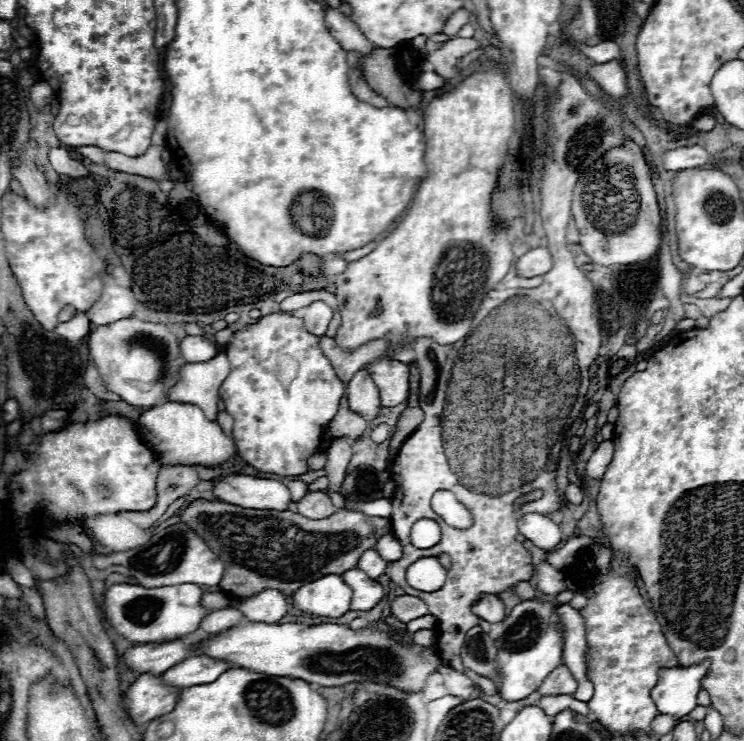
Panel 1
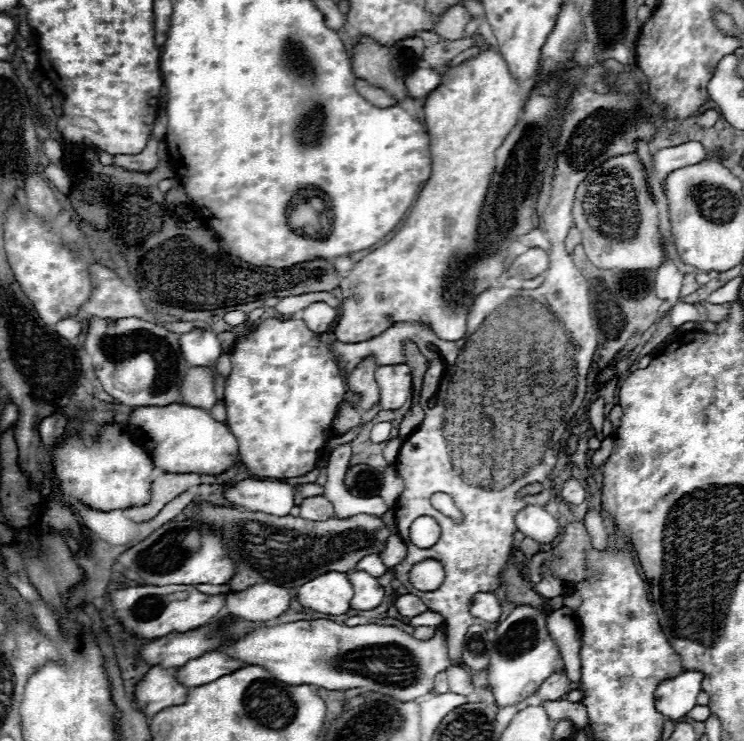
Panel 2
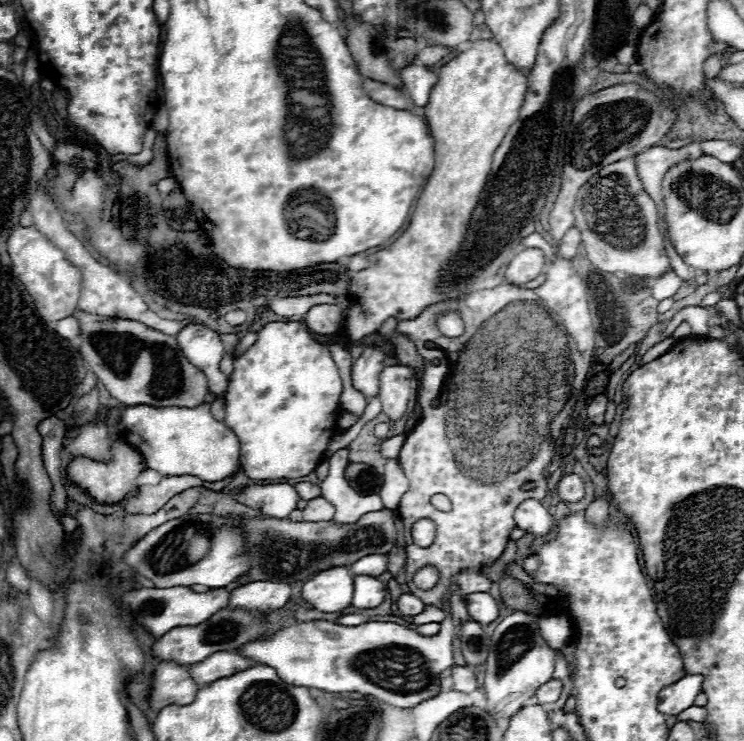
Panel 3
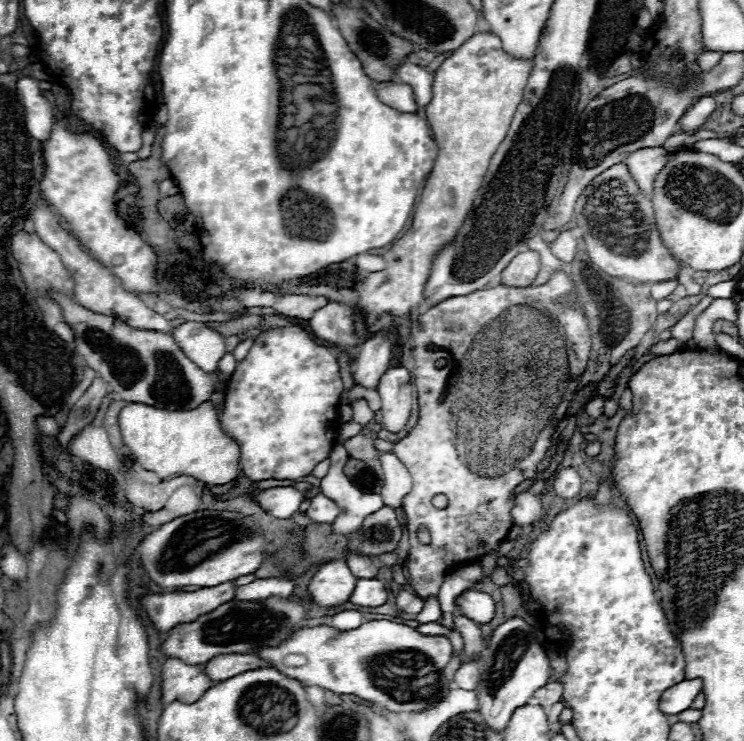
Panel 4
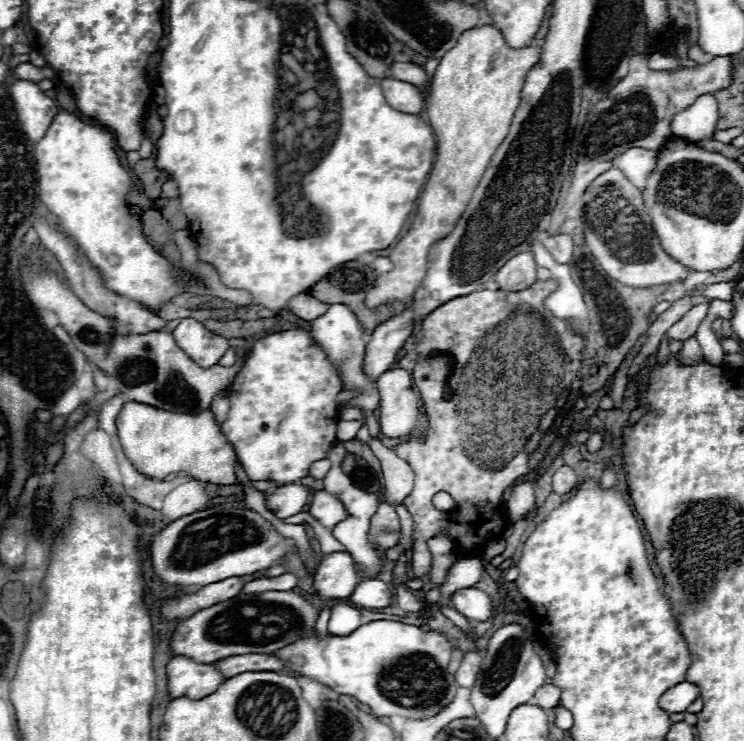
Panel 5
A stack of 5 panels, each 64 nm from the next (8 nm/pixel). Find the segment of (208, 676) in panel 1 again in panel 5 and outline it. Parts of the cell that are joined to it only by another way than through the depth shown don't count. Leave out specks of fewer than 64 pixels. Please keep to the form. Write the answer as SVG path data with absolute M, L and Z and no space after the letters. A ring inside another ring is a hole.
M240 654L240 656L228 656L228 658L218 660L216 668L224 678L232 678L232 676L248 672L248 670L282 672L284 664L276 656L268 656L268 654Z

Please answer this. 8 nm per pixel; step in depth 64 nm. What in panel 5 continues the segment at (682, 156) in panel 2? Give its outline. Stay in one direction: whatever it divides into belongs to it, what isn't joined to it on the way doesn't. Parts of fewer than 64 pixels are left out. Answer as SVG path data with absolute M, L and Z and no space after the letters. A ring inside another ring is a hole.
M630 148L614 158L614 166L618 166L626 174L626 178L640 190L644 190L646 178L656 168L656 164L658 152L644 148Z

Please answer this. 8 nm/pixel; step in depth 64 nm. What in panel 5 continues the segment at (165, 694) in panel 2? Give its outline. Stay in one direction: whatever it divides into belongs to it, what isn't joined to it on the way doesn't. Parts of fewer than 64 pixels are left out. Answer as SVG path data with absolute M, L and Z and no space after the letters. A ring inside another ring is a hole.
M174 656L166 666L170 698L204 698L226 680L214 664L198 664L186 656Z

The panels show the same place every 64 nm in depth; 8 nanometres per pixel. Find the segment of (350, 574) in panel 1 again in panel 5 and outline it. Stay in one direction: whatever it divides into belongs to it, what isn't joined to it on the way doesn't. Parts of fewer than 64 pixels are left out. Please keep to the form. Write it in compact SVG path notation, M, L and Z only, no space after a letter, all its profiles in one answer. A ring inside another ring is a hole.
M362 580L350 596L362 608L386 608L390 606L390 598L390 590L382 580Z

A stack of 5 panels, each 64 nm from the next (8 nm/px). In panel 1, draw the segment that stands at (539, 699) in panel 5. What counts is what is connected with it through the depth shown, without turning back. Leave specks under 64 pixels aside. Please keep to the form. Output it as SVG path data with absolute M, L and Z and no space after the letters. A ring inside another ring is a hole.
M562 664L546 676L546 680L540 684L538 692L542 696L546 696L546 694L574 694L576 688L578 688L578 682L570 674L570 670Z

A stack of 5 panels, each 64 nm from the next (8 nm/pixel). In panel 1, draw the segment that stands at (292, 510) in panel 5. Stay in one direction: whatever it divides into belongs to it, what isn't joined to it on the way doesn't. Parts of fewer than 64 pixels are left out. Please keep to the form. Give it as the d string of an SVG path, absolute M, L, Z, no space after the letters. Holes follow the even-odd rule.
M226 474L212 480L212 484L214 496L220 502L234 502L236 506L256 510L286 510L290 504L290 490L280 480Z

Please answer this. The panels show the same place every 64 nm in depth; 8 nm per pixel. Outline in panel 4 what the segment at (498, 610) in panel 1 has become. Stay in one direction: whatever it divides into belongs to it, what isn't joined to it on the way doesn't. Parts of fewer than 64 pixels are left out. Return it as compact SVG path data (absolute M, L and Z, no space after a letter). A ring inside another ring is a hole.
M466 590L456 598L456 606L460 606L462 614L478 624L488 624L496 614L496 604L490 594L480 590Z

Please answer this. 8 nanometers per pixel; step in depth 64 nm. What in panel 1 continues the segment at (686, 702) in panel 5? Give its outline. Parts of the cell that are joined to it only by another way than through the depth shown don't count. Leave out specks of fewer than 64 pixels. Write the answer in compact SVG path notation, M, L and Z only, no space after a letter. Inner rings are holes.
M708 662L698 666L674 666L658 672L658 684L650 696L660 714L682 718L696 708L696 696L700 692L700 680L708 672Z

